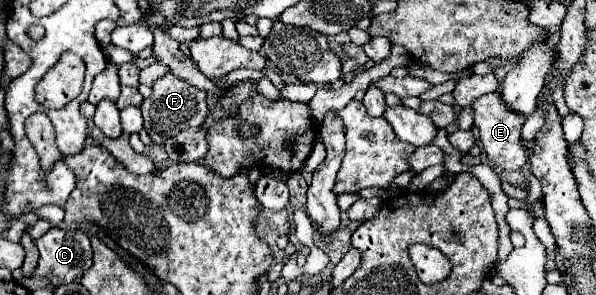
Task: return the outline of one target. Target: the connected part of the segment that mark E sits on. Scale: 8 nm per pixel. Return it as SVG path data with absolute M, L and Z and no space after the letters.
M499 93L483 95L471 107L475 109L475 125L479 127L479 145L485 149L489 163L505 171L521 169L527 161L527 151L521 145L521 127L525 117L511 113L499 99Z

